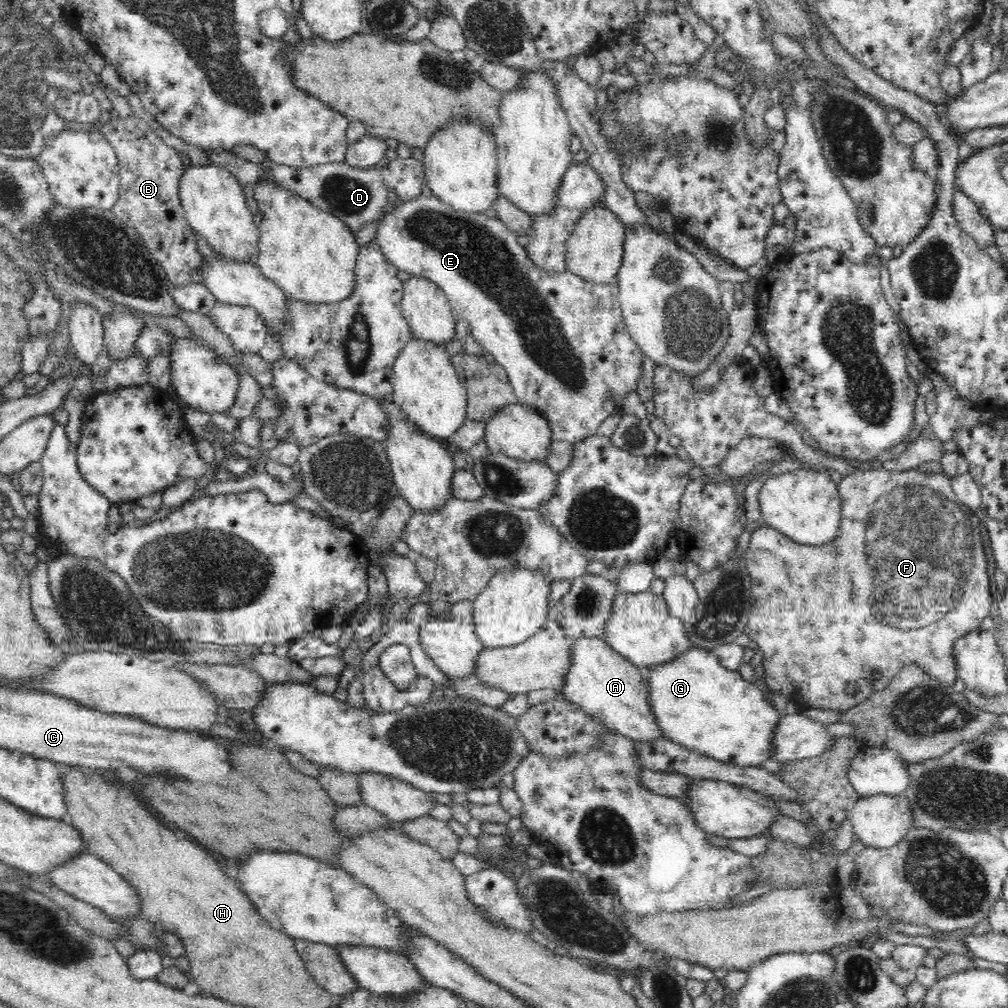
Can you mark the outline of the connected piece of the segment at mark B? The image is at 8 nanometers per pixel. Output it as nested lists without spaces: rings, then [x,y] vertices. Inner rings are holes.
[[[135,114],[103,123],[99,133],[110,143],[118,160],[120,192],[111,208],[114,219],[138,232],[164,267],[173,289],[204,283],[205,256],[198,250],[198,236],[187,220],[179,196],[181,180],[189,164],[184,154],[168,146],[148,122]]]

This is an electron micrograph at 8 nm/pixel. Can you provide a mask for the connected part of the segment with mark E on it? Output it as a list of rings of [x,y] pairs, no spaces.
[[[429,195],[418,196],[414,200],[402,201],[401,206],[385,215],[378,226],[375,238],[380,242],[380,249],[388,257],[388,261],[394,263],[398,270],[409,273],[411,276],[416,275],[431,280],[440,287],[440,291],[444,292],[444,295],[448,298],[455,317],[467,322],[473,339],[498,364],[506,369],[510,383],[512,383],[514,392],[518,396],[518,403],[534,407],[550,421],[553,441],[578,444],[595,436],[600,424],[608,416],[621,413],[620,406],[626,400],[626,396],[630,392],[637,392],[640,380],[644,378],[644,354],[628,332],[619,302],[619,285],[592,284],[568,270],[549,273],[547,269],[536,264],[536,261],[528,253],[528,249],[520,243],[519,237],[497,217],[489,218],[482,214],[460,212],[448,204],[442,203],[438,198]]]

